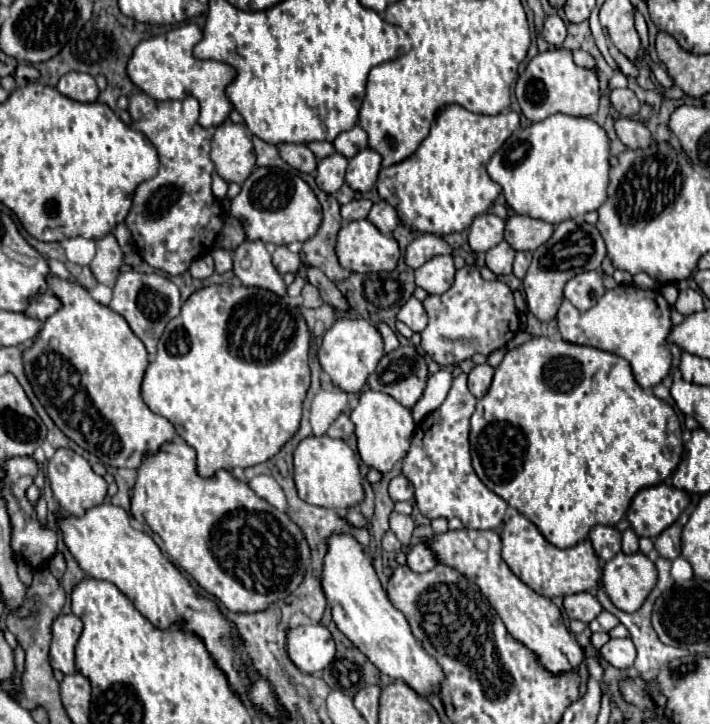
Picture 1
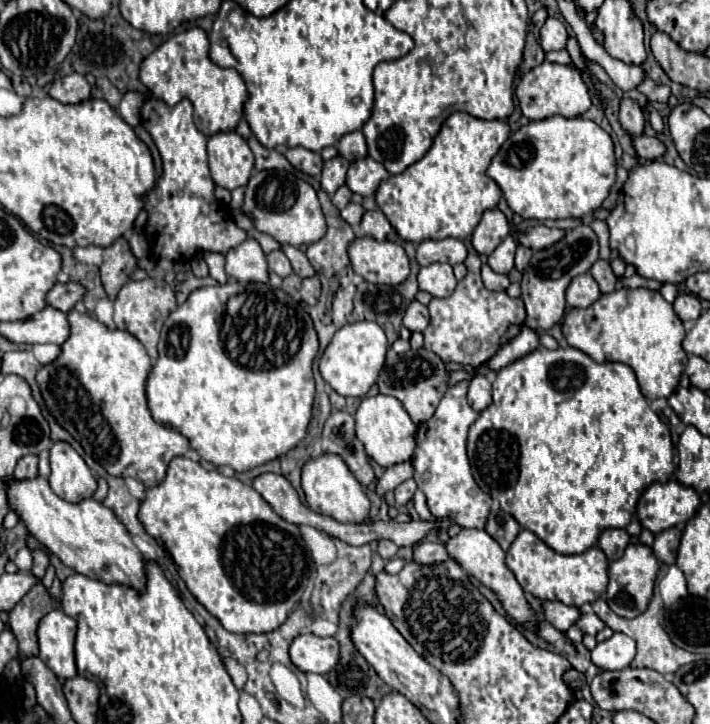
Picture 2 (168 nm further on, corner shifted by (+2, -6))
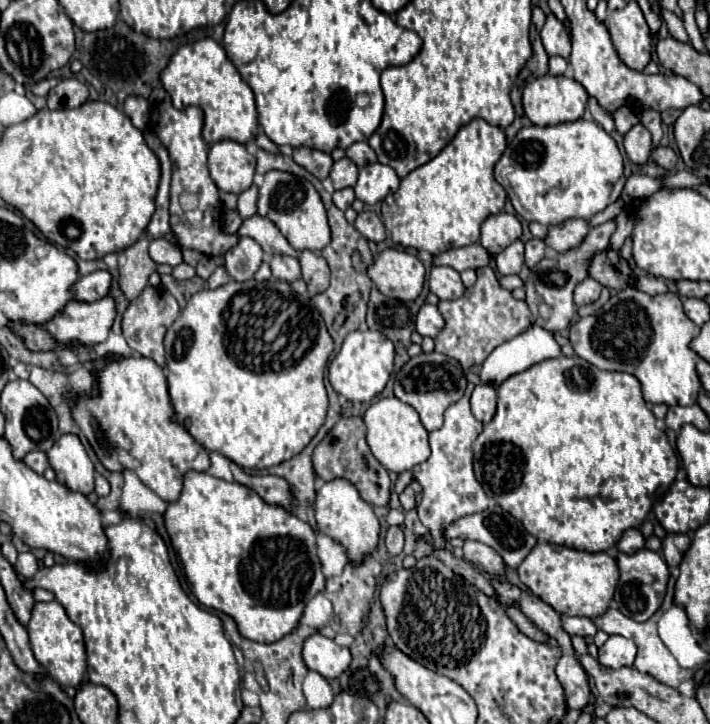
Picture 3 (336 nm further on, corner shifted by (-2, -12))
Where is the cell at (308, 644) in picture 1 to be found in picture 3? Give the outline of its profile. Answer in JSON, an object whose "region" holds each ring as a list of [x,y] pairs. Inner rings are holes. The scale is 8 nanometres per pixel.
{"region":[[[314,632],[306,642],[302,650],[302,658],[310,670],[316,670],[328,680],[338,678],[352,660],[352,654],[348,648],[338,646],[332,638]]]}

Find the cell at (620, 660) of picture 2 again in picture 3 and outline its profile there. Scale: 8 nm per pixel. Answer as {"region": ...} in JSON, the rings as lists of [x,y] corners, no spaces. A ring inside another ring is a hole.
{"region":[[[610,636],[598,648],[598,662],[608,668],[632,666],[636,658],[636,644],[624,636]]]}

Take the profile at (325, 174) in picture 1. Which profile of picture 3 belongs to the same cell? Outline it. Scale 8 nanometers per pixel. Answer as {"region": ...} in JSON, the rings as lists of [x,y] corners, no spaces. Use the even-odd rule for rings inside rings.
{"region":[[[342,158],[342,160],[334,162],[330,178],[332,178],[336,190],[354,186],[356,180],[358,180],[358,168],[356,168],[356,164],[350,158]]]}

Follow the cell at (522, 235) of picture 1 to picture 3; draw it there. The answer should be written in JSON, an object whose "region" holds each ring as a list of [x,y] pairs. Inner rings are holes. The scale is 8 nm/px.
{"region":[[[584,218],[566,220],[562,224],[552,226],[548,232],[548,238],[544,242],[546,242],[546,246],[554,248],[556,252],[568,252],[572,248],[578,248],[578,244],[582,244],[588,230],[590,230],[590,224]]]}

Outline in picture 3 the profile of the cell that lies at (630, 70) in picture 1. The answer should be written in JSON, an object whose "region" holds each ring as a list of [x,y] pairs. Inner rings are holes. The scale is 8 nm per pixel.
{"region":[[[646,110],[646,112],[642,114],[640,122],[650,130],[650,134],[652,134],[652,146],[658,148],[660,138],[662,138],[662,126],[660,126],[662,122],[660,122],[660,114],[658,114],[656,110]]]}

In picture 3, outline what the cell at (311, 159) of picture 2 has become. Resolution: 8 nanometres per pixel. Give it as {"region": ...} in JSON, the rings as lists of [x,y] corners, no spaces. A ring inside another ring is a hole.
{"region":[[[294,148],[294,162],[304,166],[310,174],[314,174],[318,180],[324,180],[328,178],[330,174],[330,168],[334,164],[332,156],[326,154],[326,152],[320,152],[320,150],[314,150],[314,148]]]}

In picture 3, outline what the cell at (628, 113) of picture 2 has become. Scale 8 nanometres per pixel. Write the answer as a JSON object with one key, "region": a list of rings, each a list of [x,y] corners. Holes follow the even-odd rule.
{"region":[[[636,124],[624,136],[624,150],[626,150],[628,158],[634,164],[640,164],[640,166],[646,164],[648,158],[650,158],[650,152],[652,152],[652,136],[650,136],[650,132],[642,124]]]}

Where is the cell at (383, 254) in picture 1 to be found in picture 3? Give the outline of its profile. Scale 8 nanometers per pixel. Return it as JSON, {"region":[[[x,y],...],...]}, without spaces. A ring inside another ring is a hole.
{"region":[[[386,248],[374,258],[374,264],[368,268],[368,276],[384,296],[412,302],[424,288],[426,268],[416,256],[396,248]]]}

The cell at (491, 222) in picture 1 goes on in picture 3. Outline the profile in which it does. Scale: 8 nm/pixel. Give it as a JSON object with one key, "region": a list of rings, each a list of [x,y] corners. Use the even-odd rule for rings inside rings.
{"region":[[[498,212],[494,216],[488,216],[482,224],[482,238],[480,244],[496,256],[506,246],[510,246],[514,240],[522,236],[522,224],[514,214]]]}

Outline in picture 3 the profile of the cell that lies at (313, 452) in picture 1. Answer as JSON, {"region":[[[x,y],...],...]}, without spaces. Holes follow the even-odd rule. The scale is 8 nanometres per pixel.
{"region":[[[348,480],[326,482],[316,494],[314,510],[316,510],[318,534],[326,534],[334,542],[342,544],[346,548],[346,556],[350,564],[358,564],[358,560],[364,560],[366,556],[376,552],[378,536],[380,536],[380,522],[372,506],[360,498],[358,490]]]}

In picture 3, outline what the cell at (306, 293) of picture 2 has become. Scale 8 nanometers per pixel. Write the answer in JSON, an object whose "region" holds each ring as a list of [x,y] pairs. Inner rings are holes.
{"region":[[[304,250],[300,254],[300,264],[302,264],[302,278],[308,284],[308,292],[312,296],[324,292],[330,284],[330,268],[326,260],[318,252]]]}

